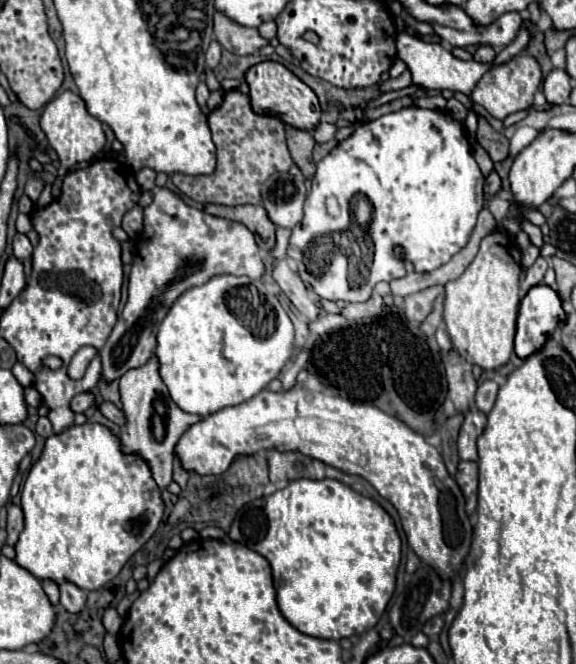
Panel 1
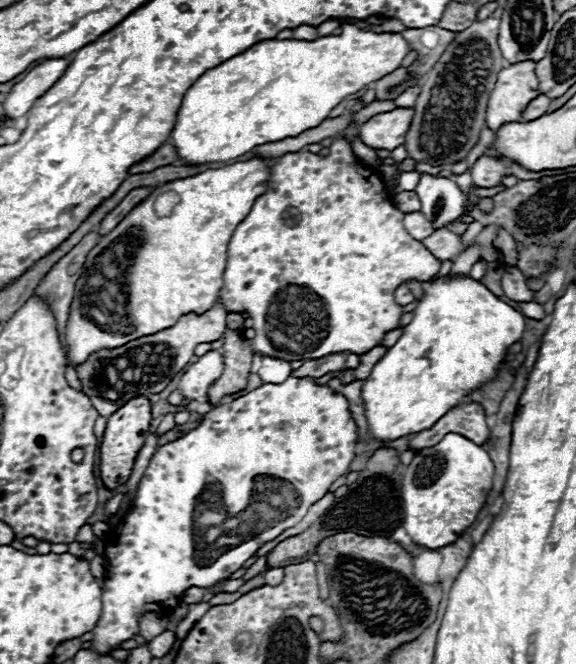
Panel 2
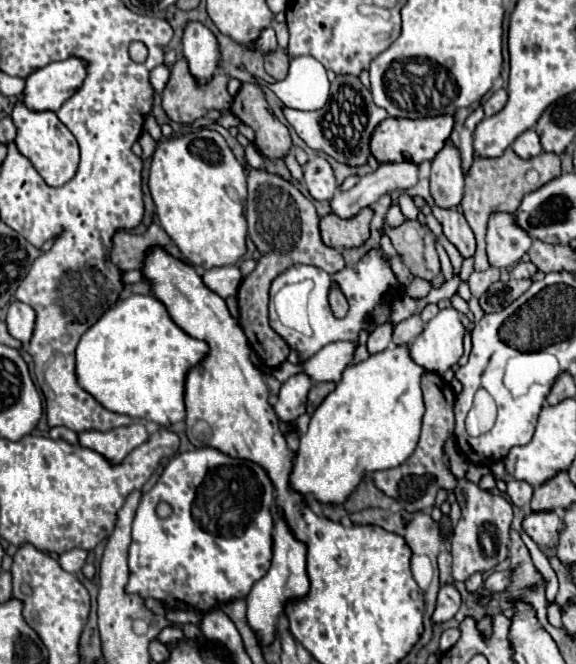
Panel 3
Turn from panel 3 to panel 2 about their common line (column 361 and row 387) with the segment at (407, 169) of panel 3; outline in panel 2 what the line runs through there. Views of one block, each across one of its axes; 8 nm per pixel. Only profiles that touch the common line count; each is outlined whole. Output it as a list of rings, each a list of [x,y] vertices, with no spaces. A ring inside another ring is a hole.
[[[210,350],[198,358],[198,362],[190,364],[186,374],[180,378],[178,388],[188,400],[206,398],[208,388],[222,376],[224,358],[220,350]]]

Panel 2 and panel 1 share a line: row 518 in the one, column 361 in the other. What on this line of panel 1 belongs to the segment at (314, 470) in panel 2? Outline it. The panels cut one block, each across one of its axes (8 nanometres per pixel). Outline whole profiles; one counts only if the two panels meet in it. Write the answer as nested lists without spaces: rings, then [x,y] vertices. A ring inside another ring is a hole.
[[[408,106],[408,108],[402,108],[398,112],[390,112],[390,114],[384,114],[372,122],[362,122],[362,124],[356,124],[354,132],[342,140],[326,158],[322,158],[316,166],[316,174],[314,174],[314,180],[312,180],[312,188],[310,188],[310,194],[306,198],[306,204],[304,204],[304,218],[302,222],[292,230],[292,236],[290,236],[290,246],[288,246],[288,256],[294,258],[298,262],[298,276],[306,282],[310,282],[310,286],[314,288],[316,294],[320,294],[322,298],[328,298],[328,300],[344,300],[344,302],[364,302],[372,296],[372,290],[374,290],[374,284],[384,280],[384,282],[390,282],[392,278],[402,278],[406,276],[406,268],[404,268],[404,260],[412,262],[414,270],[416,272],[432,272],[436,268],[440,268],[442,264],[446,264],[458,250],[462,250],[474,230],[474,224],[476,224],[476,216],[478,212],[482,210],[484,206],[484,176],[470,152],[470,144],[468,144],[468,138],[464,134],[464,128],[462,124],[450,114],[450,112],[440,112],[440,110],[428,110],[428,108],[418,108],[418,106]],[[334,196],[334,214],[328,212],[328,200]],[[394,246],[400,246],[402,252],[404,252],[404,258],[398,258],[394,254]]]

